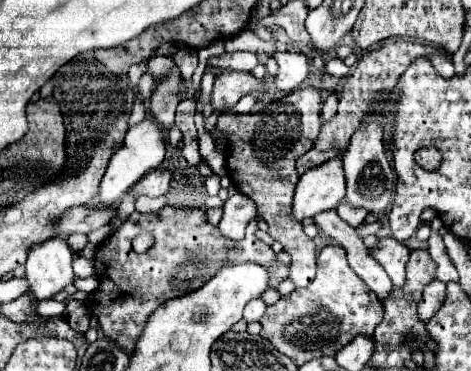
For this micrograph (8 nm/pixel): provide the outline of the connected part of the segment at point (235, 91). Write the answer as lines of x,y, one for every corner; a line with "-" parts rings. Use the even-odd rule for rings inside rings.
225,69
223,75
215,79
211,107
215,111
233,109
237,101
245,95
255,95
255,99
261,101
267,95
265,79
257,79
253,73
239,73
239,71

